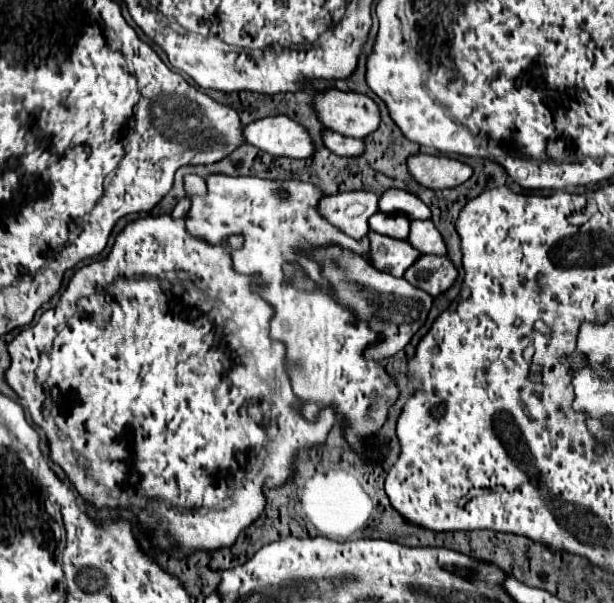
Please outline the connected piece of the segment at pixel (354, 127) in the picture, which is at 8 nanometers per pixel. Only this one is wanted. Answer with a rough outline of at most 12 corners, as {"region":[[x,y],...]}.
{"region":[[360,93],[314,97],[320,121],[364,139],[380,125],[378,105]]}

